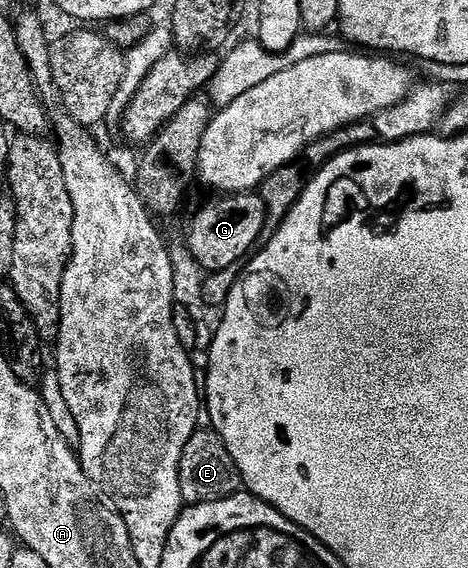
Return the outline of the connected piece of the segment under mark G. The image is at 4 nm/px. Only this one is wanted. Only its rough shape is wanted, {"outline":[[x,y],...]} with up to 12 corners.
{"outline":[[226,192],[187,228],[210,274],[244,262],[267,229],[260,192]]}

